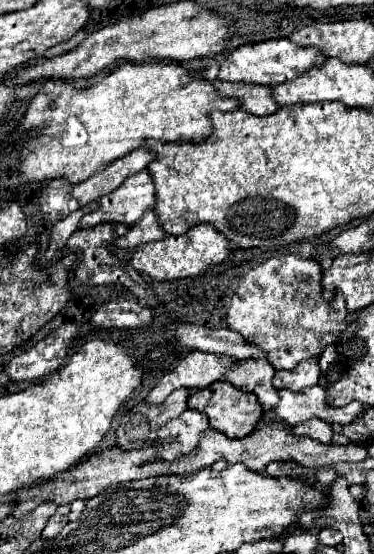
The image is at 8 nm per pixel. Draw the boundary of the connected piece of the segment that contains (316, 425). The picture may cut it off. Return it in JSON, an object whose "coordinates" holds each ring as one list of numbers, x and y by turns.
{"coordinates":[[320,419,302,421,302,423,294,425,290,429,290,433,298,435,298,437,310,437,310,439,316,439,320,443,330,443,330,439,332,439,332,427]]}

